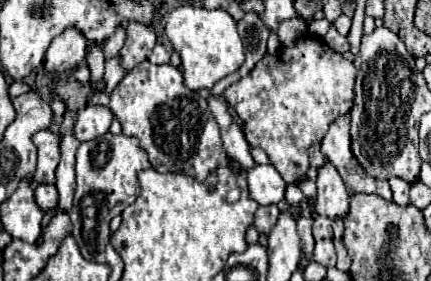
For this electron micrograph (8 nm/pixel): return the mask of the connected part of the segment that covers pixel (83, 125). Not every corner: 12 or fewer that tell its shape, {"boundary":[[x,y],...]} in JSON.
{"boundary":[[87,105],[77,111],[73,137],[81,143],[109,131],[113,113]]}

